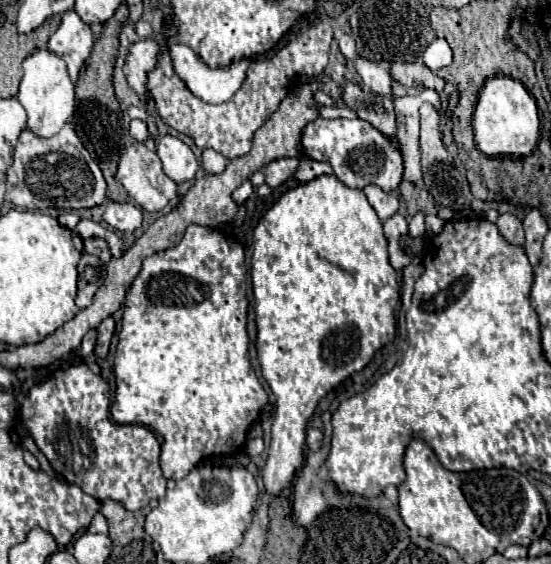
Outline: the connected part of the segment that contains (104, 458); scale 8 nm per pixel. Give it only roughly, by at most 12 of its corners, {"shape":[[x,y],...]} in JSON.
{"shape":[[87,364],[21,400],[51,466],[139,510],[167,492],[159,442],[109,416]]}

